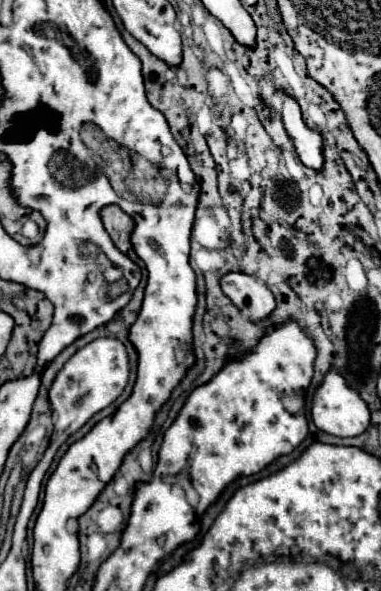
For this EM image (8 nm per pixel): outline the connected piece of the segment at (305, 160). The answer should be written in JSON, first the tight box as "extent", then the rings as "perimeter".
{"extent":[281,95,323,171],"perimeter":[[[285,95],[281,113],[283,113],[285,129],[295,143],[301,163],[313,171],[321,171],[323,169],[323,139],[321,139],[321,135],[303,123],[301,109],[293,97]]]}

